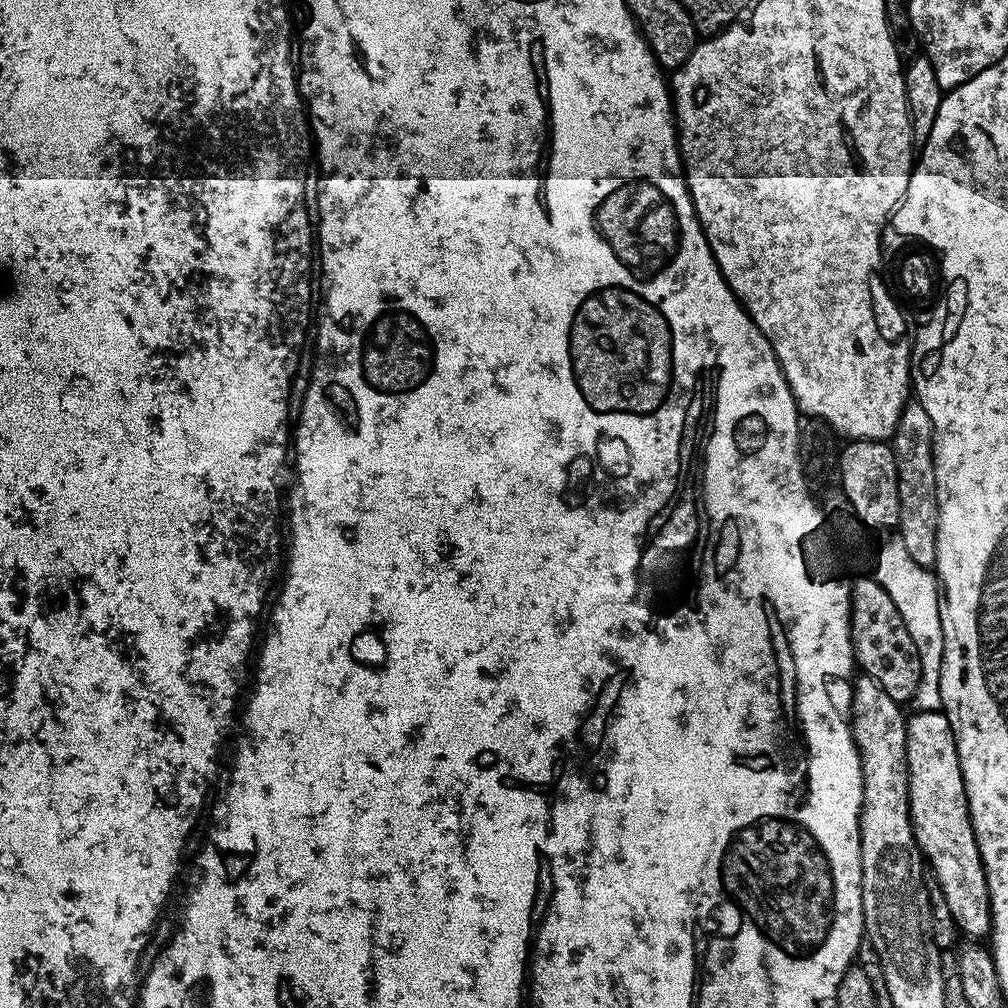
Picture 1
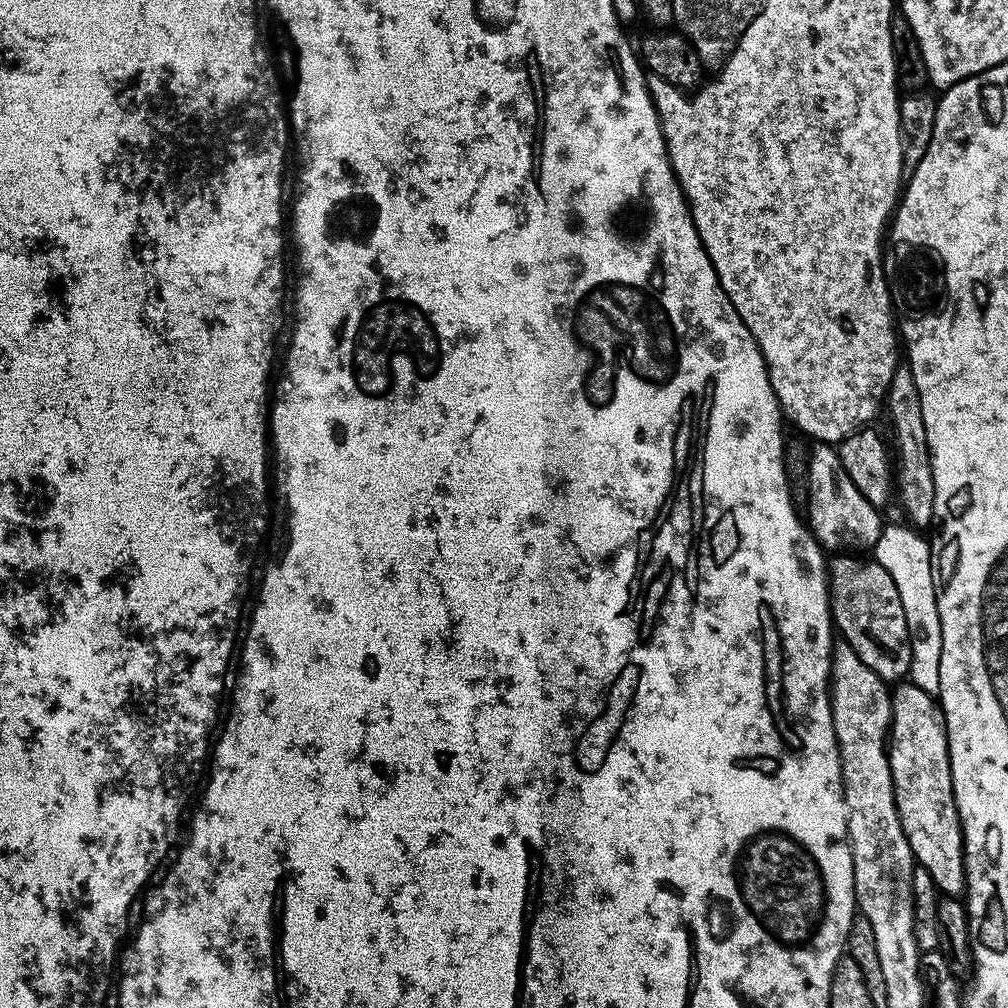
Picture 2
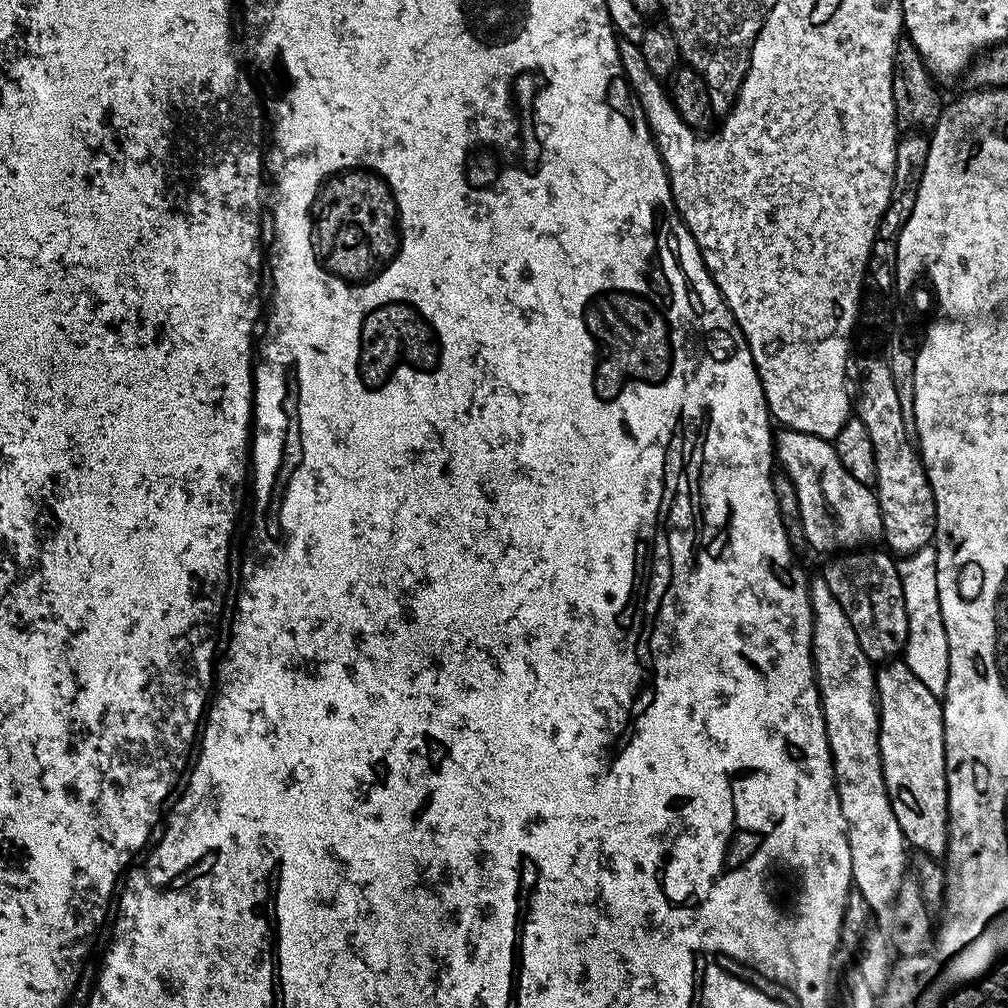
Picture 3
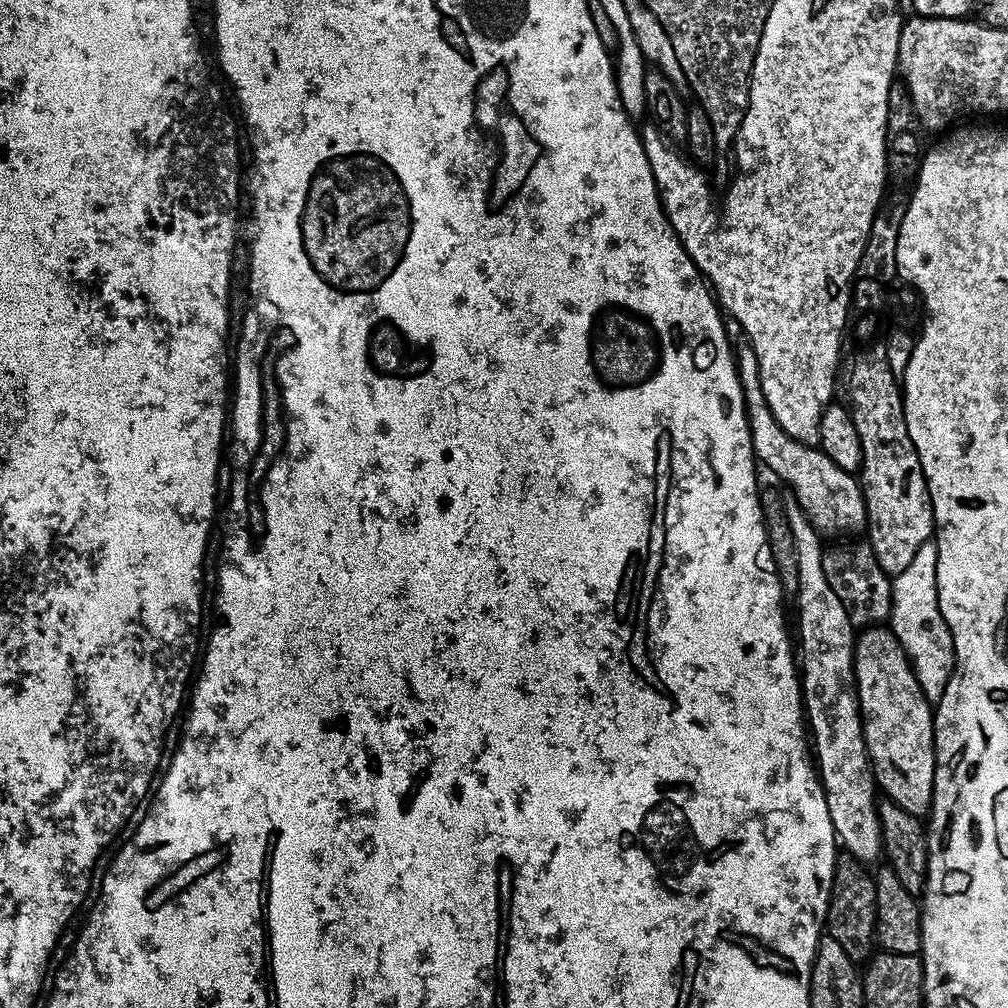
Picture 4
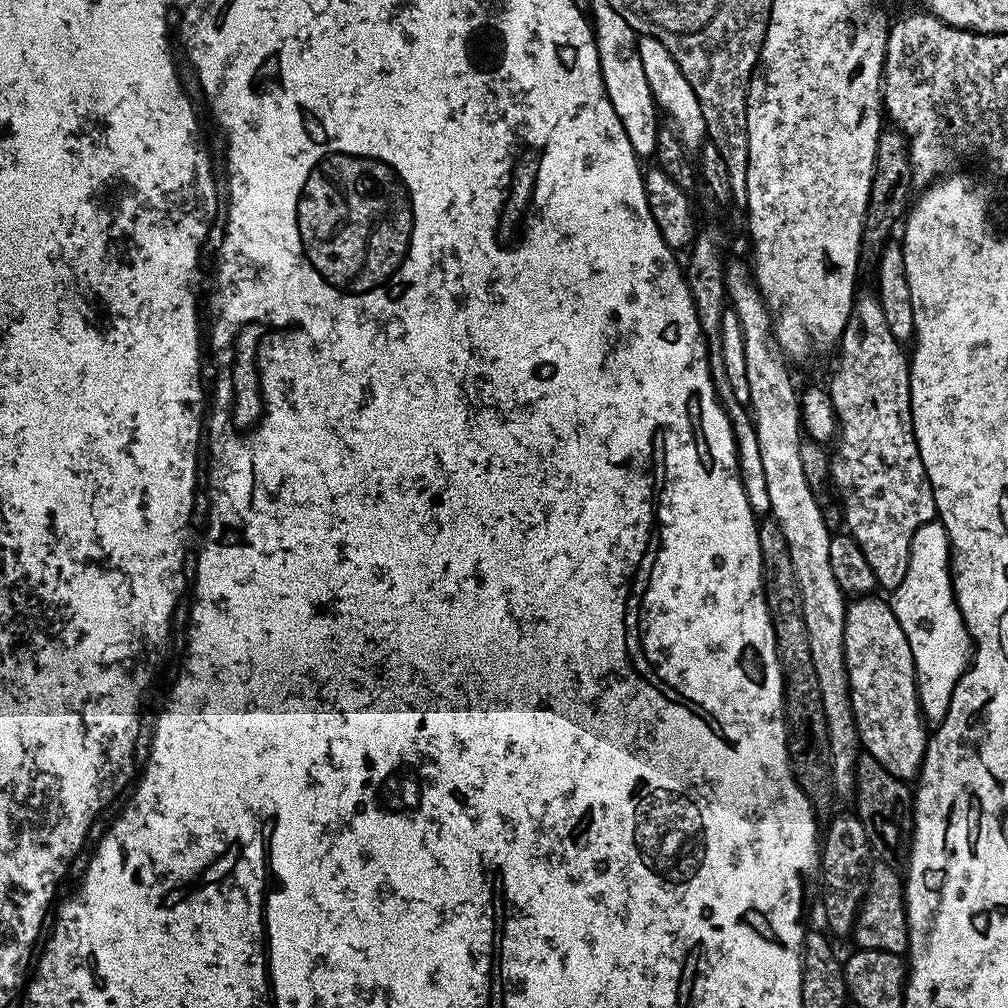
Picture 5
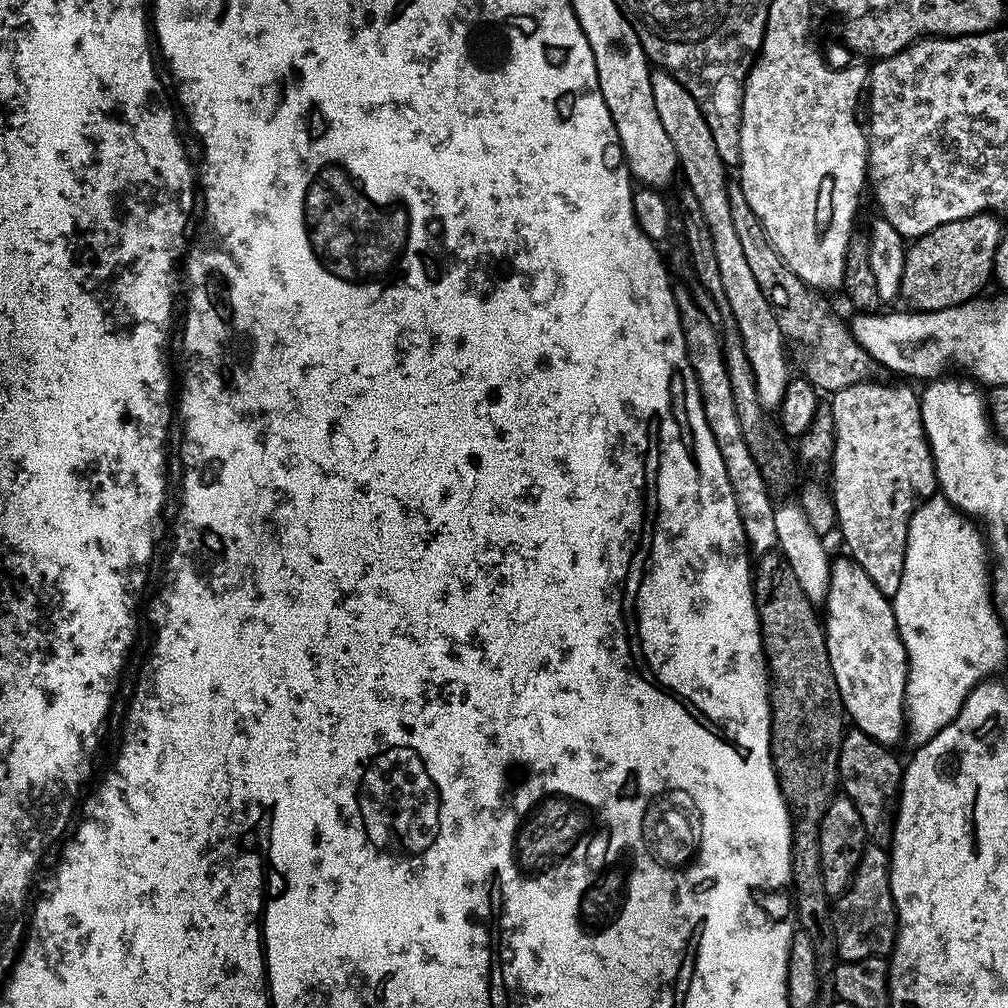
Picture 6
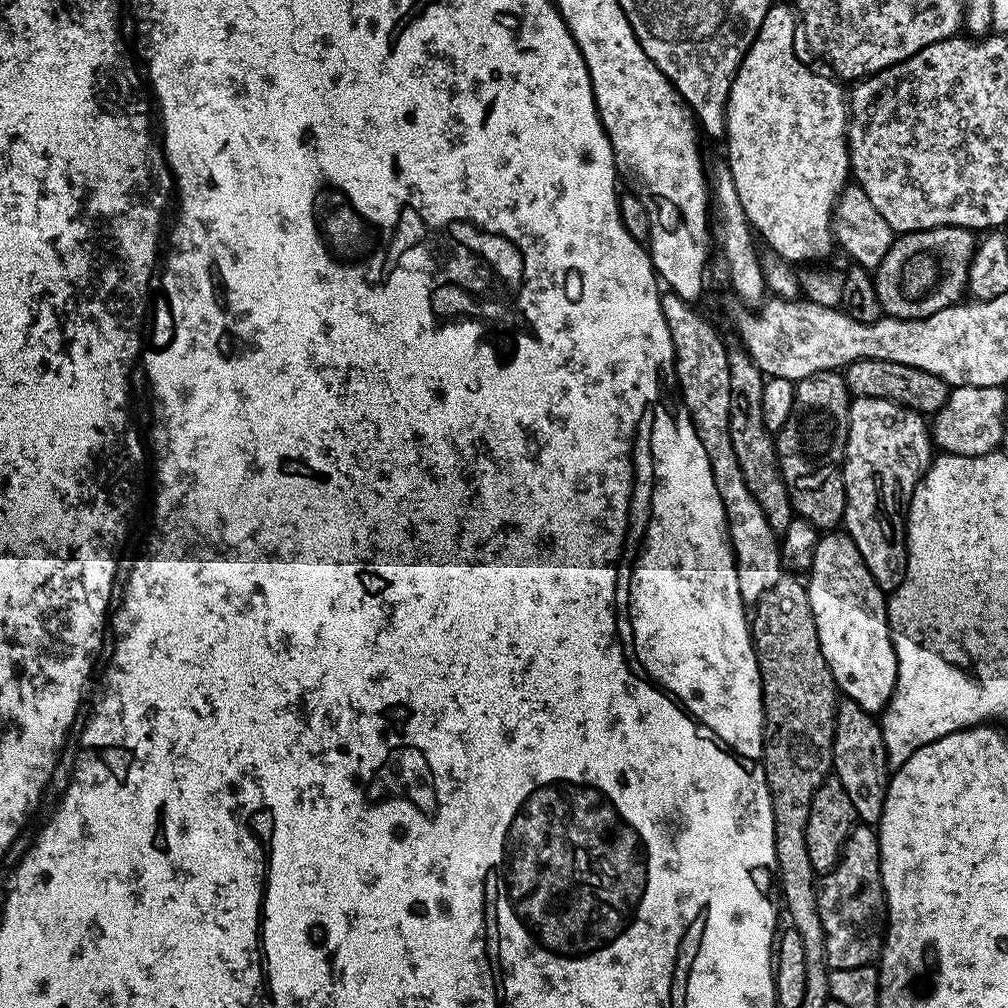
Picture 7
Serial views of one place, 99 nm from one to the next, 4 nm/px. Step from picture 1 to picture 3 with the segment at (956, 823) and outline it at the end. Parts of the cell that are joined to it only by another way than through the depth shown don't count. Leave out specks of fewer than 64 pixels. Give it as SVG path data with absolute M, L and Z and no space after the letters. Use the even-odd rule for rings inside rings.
M884 662L875 669L876 675L876 707L880 716L880 761L882 762L882 774L886 782L886 790L890 798L890 806L894 810L894 818L898 818L898 826L904 831L905 841L913 844L913 849L925 852L928 856L943 857L948 850L948 783L946 782L946 770L944 769L944 710L941 697L930 694L918 678L908 669L903 662Z

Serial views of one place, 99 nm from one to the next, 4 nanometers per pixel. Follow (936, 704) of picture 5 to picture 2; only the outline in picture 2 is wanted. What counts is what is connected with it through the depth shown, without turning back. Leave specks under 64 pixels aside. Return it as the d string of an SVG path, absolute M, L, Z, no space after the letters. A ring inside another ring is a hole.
M885 523L881 537L874 549L874 559L884 567L886 574L894 578L898 586L898 598L902 598L902 610L906 610L906 626L910 634L910 680L922 690L935 693L940 686L940 663L942 662L942 626L938 618L936 594L938 581L932 570L933 551L931 543L923 540L921 533L907 523Z

